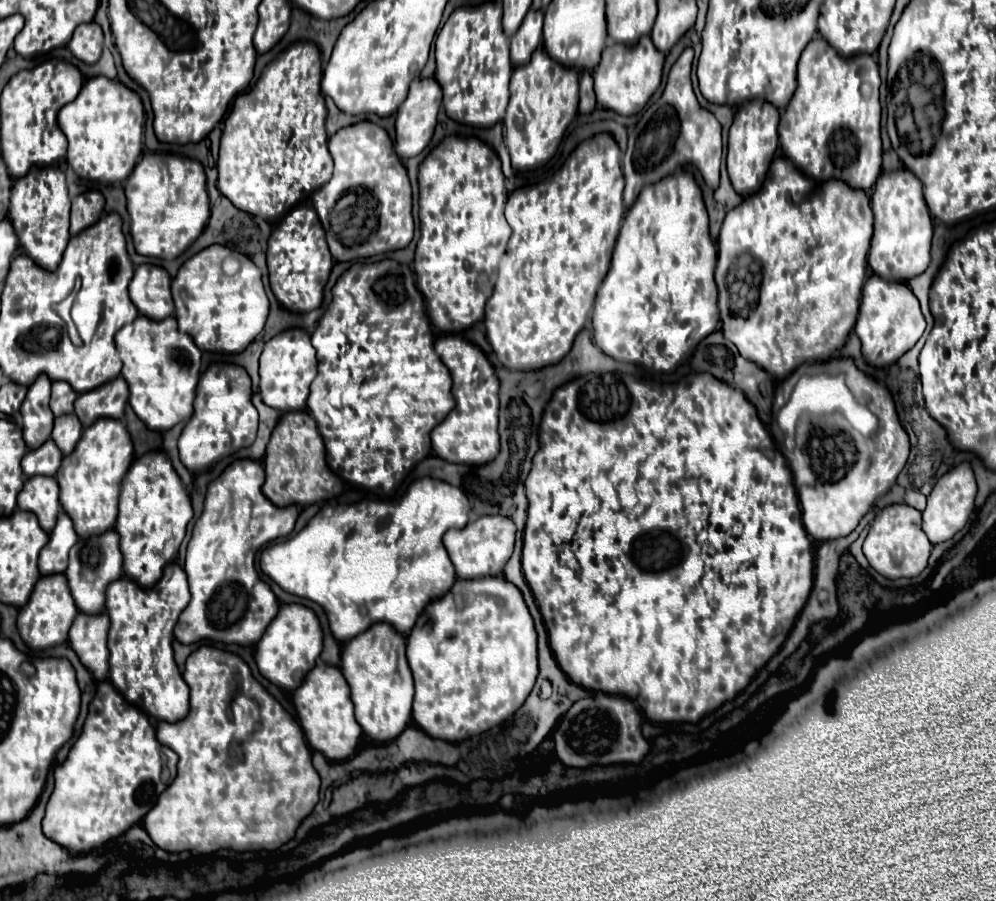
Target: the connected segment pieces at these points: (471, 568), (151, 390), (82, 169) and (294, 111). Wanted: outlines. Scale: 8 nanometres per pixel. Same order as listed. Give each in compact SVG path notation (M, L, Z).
M480 516L474 522L468 522L460 530L448 530L444 534L444 546L456 568L458 578L484 578L484 576L502 576L504 564L508 562L514 550L516 526L510 518L504 516Z
M138 316L132 324L126 324L116 334L116 350L122 360L122 376L130 386L130 406L138 414L138 418L150 428L150 430L170 430L178 422L184 422L192 416L192 402L196 396L196 384L200 374L200 358L202 352L194 344L194 340L188 334L178 332L176 318L164 318L164 320L150 320L146 316Z
M104 76L90 78L78 98L58 112L58 126L68 138L68 164L80 178L96 182L122 182L142 154L144 106L136 92Z
M298 42L276 60L272 60L252 90L240 94L224 122L220 140L218 164L218 190L240 210L274 218L290 212L306 194L324 186L332 176L332 156L328 152L327 116L324 96L320 94L322 60L320 50L312 42Z

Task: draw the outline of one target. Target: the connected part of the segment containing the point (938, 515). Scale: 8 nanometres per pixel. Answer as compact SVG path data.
M962 462L954 470L946 472L934 484L934 488L928 496L928 506L922 512L922 530L926 532L928 540L932 544L940 544L940 542L950 540L956 532L960 532L964 528L964 524L968 522L970 512L974 510L974 498L976 498L976 480L974 480L974 472L968 462Z

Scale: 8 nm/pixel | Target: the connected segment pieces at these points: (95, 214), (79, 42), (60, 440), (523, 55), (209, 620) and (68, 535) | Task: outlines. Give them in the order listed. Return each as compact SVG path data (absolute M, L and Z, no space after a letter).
M84 192L72 200L70 234L76 236L84 228L96 224L104 212L104 196L100 192Z
M90 22L90 24L80 24L74 30L74 36L72 36L68 48L78 60L82 60L86 64L94 64L100 58L102 42L104 42L102 28L96 22Z
M66 414L66 416L58 416L54 420L54 430L52 430L52 440L56 442L56 446L60 448L60 452L66 456L74 450L76 442L82 436L82 424L78 422L76 414Z
M530 10L530 14L526 14L526 22L522 22L518 34L514 34L514 38L510 40L512 42L510 58L514 66L530 62L530 54L542 42L542 22L544 22L542 10Z
M238 460L208 484L204 512L196 520L188 542L184 570L192 592L190 604L180 614L174 636L182 644L216 640L224 644L256 644L278 614L278 600L254 568L256 552L270 540L294 530L296 506L278 508L264 494L264 467L254 460Z
M66 512L58 514L58 522L54 526L54 530L50 532L50 542L42 548L40 560L38 560L38 568L42 576L48 574L62 574L68 566L68 552L74 546L74 542L78 540L72 520Z

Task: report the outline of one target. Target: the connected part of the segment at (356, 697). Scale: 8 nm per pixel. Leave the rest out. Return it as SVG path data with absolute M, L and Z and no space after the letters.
M378 622L352 638L342 652L342 674L352 690L356 720L364 734L378 742L390 742L408 726L412 716L412 672L404 654L406 642L390 624Z

